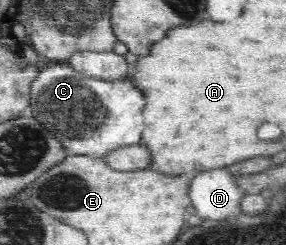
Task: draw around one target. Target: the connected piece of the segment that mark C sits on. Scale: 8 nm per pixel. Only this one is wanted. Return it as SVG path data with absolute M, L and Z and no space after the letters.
M53 62L43 67L30 85L29 105L32 109L32 116L48 132L57 137L70 155L84 154L102 157L122 146L138 144L142 130L144 130L144 120L142 120L144 104L146 104L144 94L136 90L130 82L118 79L116 82L94 79L81 71L76 71L68 62Z

